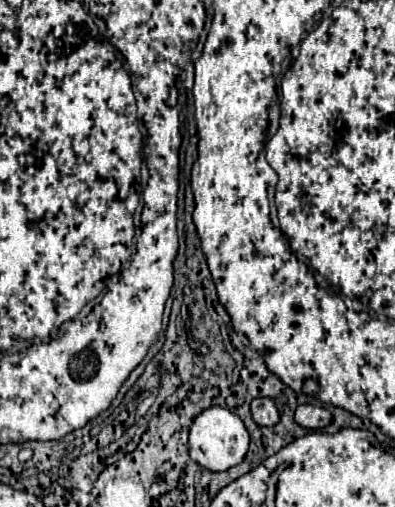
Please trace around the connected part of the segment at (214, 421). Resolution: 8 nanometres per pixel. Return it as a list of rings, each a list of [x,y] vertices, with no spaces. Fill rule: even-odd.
[[[210,406],[192,420],[190,438],[188,438],[190,458],[206,470],[222,472],[222,470],[228,470],[236,464],[240,464],[248,452],[248,444],[250,444],[250,436],[248,436],[244,422],[240,420],[240,416],[236,416],[234,412],[230,412],[222,406]]]

